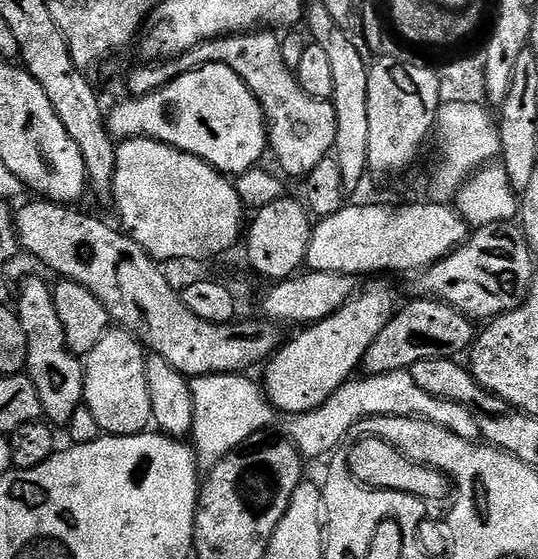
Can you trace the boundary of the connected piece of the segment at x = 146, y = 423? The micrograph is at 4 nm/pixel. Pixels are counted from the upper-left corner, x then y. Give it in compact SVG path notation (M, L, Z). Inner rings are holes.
M109 328L108 332L94 343L94 347L83 358L84 366L84 400L90 415L98 419L98 427L105 434L114 437L129 437L135 433L143 433L153 424L152 408L150 407L150 391L146 383L146 350L127 329Z

